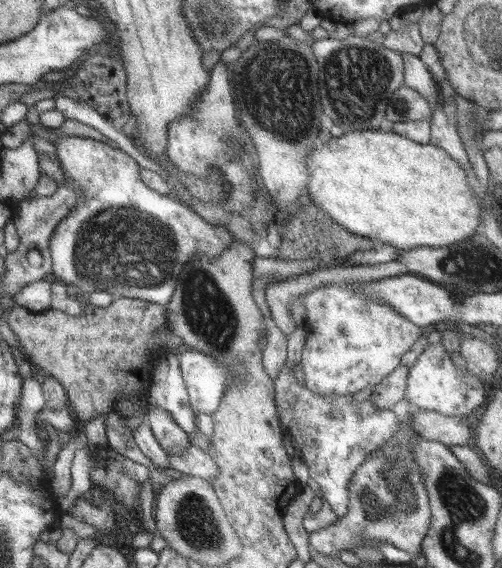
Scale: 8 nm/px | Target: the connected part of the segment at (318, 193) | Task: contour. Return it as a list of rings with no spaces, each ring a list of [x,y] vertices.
[[[366,130],[345,132],[339,139],[331,138],[307,154],[310,169],[308,203],[320,207],[337,225],[353,235],[361,235],[389,244],[396,249],[453,246],[470,239],[481,225],[480,199],[474,196],[466,172],[443,148],[419,144],[392,131]]]

